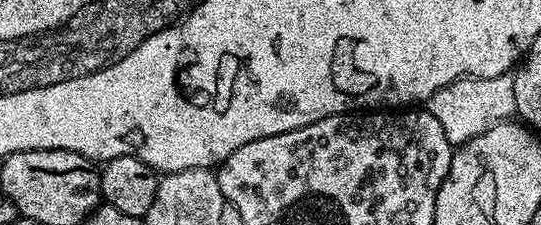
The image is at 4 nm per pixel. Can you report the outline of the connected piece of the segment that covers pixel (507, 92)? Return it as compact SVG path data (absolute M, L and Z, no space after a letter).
M512 74L489 78L458 78L448 86L438 88L438 92L428 98L426 109L430 116L434 116L434 120L438 120L438 124L442 124L442 132L446 132L448 143L459 148L465 142L474 140L474 136L485 134L490 127L509 121L516 114Z

